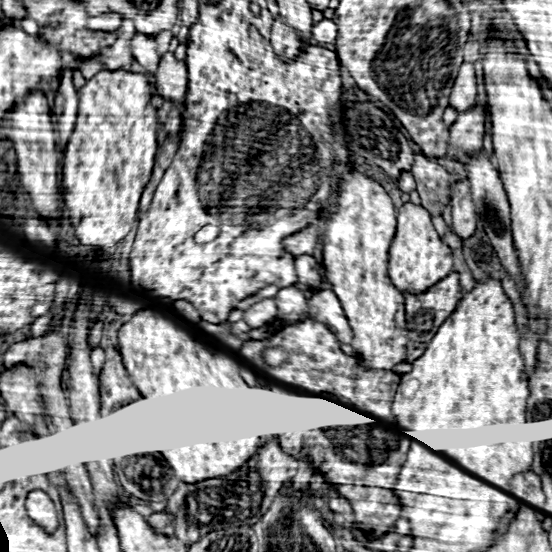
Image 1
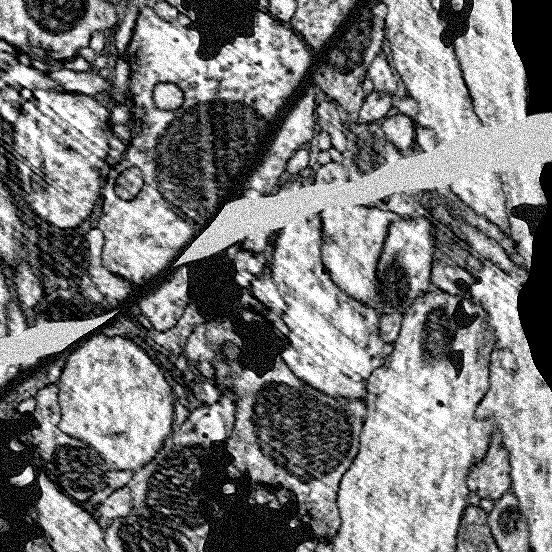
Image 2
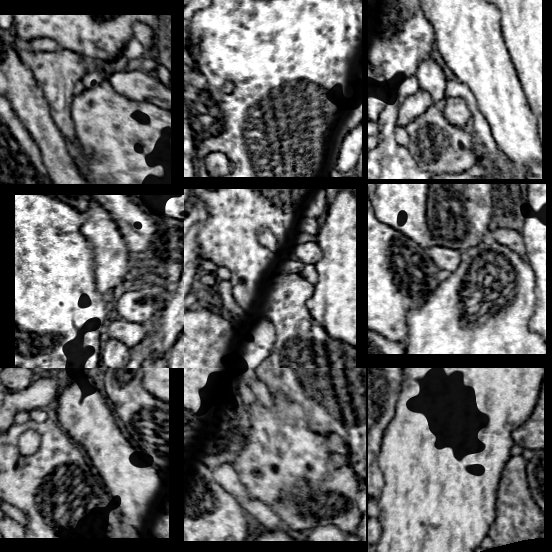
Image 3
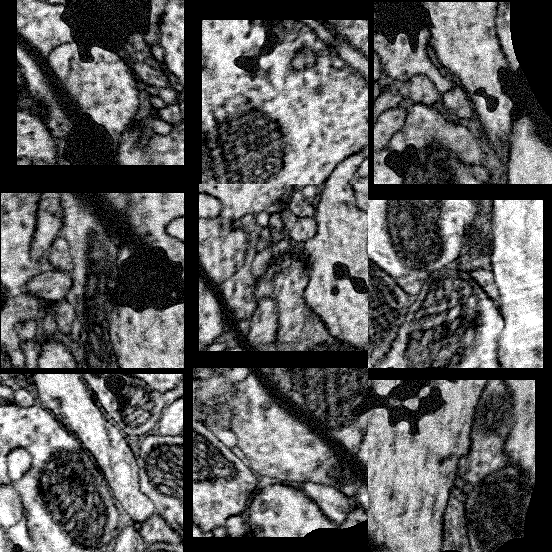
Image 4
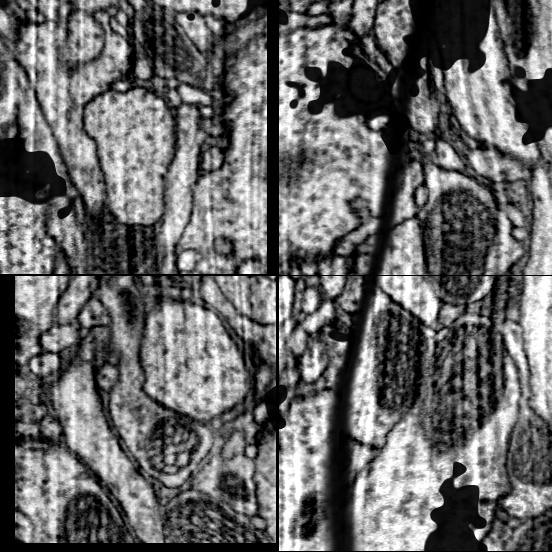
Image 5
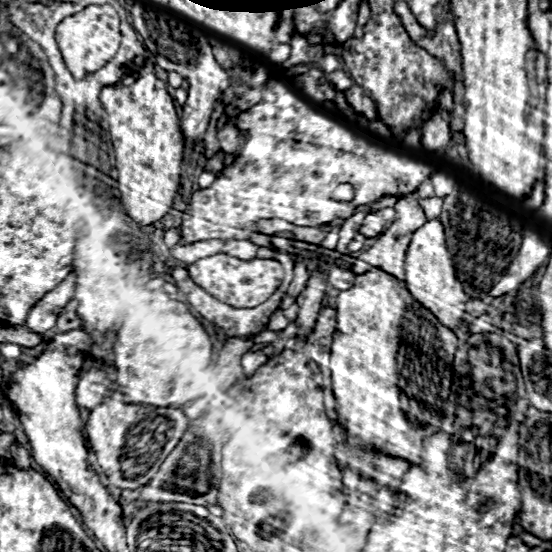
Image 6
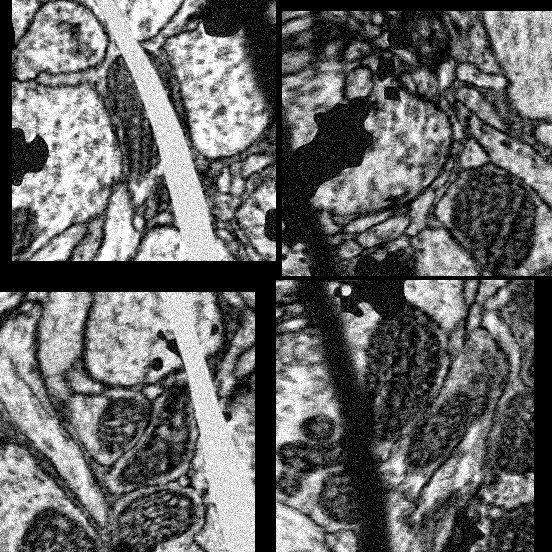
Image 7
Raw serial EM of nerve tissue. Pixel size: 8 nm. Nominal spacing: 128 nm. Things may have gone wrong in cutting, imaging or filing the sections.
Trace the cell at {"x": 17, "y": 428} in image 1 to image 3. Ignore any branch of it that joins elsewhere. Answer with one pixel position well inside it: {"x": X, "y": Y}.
{"x": 69, "y": 522}

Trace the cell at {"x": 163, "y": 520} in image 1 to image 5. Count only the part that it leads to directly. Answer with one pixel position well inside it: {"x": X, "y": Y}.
{"x": 236, "y": 445}

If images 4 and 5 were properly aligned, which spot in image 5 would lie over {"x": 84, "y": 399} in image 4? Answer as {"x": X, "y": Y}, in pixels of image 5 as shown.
{"x": 112, "y": 442}

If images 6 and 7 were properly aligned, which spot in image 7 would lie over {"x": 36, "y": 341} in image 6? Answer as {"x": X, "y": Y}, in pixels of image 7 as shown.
{"x": 8, "y": 316}

